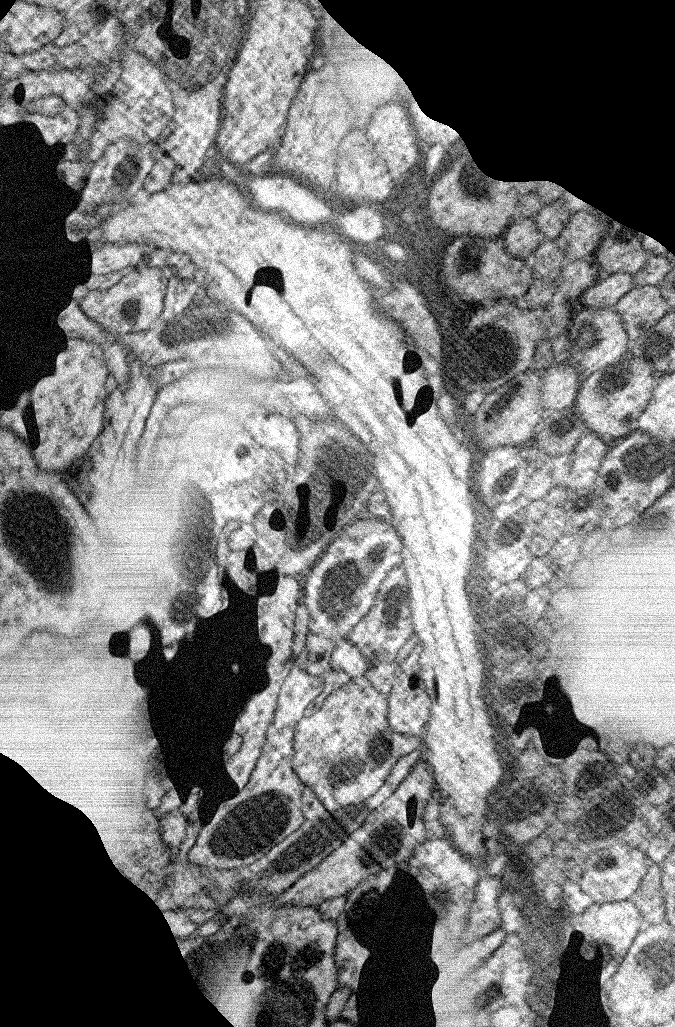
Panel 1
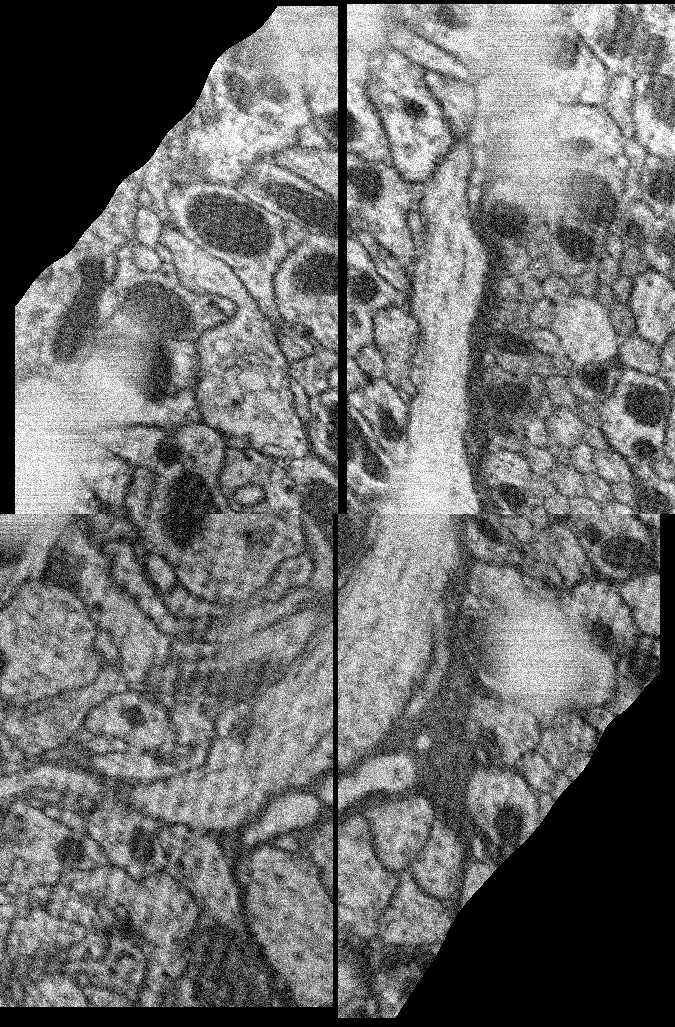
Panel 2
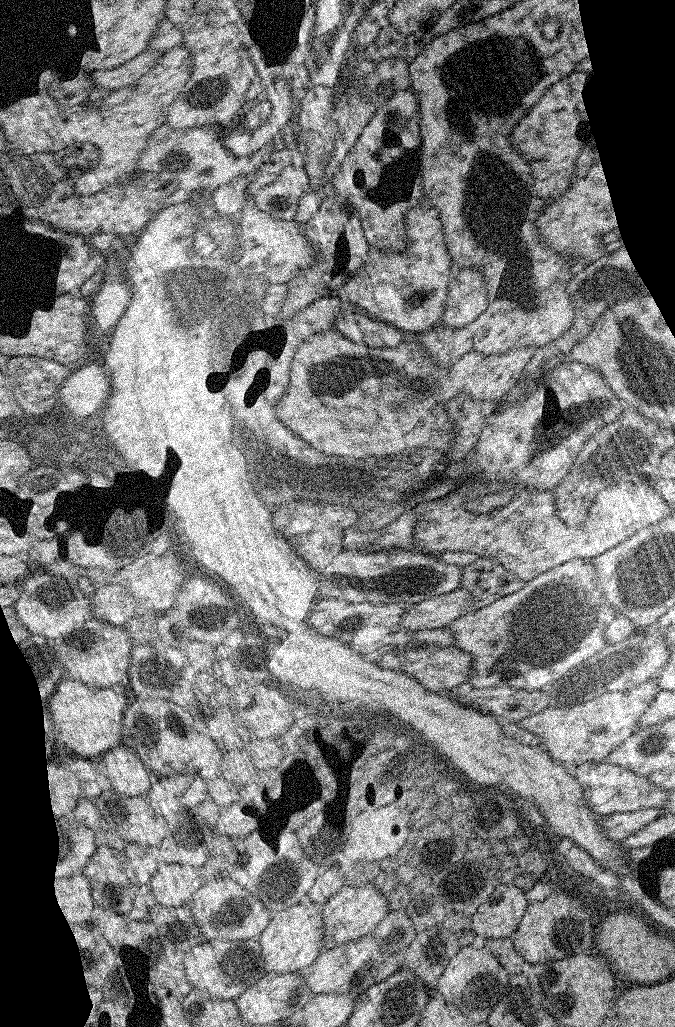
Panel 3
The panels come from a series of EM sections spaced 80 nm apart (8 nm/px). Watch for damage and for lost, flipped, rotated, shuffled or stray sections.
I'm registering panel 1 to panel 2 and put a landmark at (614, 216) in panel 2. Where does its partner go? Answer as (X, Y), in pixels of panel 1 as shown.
(632, 796)

